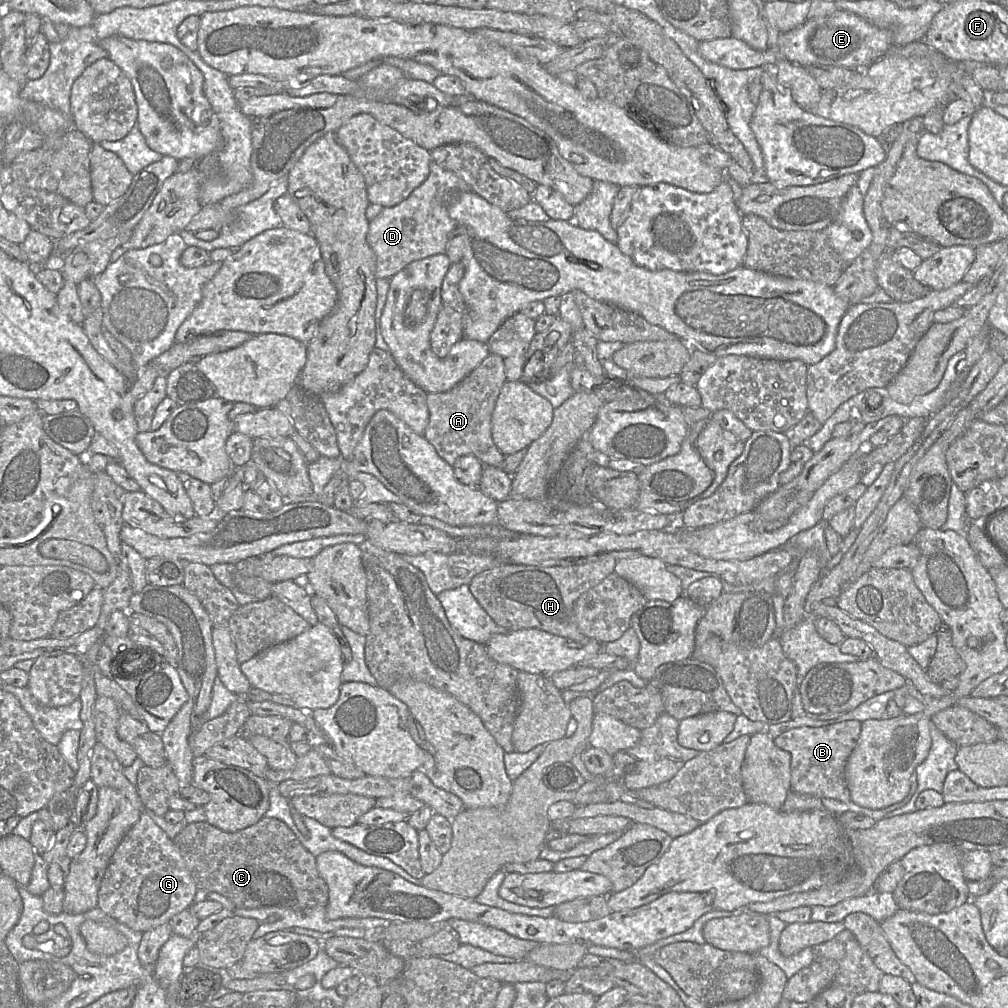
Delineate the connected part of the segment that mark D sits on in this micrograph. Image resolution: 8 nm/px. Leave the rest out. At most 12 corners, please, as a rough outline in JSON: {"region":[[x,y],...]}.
{"region":[[432,161],[407,199],[369,222],[376,277],[444,254],[448,208],[471,191]]}

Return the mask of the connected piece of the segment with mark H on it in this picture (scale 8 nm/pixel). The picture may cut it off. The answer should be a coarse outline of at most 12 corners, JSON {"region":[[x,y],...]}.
{"region":[[605,555],[573,566],[501,564],[469,590],[509,631],[580,643],[574,603],[614,572]]}

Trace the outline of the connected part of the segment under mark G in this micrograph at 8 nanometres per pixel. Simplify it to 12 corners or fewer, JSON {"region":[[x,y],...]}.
{"region":[[144,810],[110,859],[98,907],[144,933],[197,889]]}

